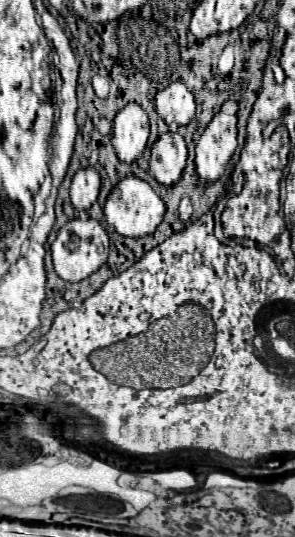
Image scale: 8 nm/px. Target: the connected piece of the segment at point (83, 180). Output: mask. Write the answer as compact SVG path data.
M94 168L78 170L74 174L72 186L70 186L70 200L72 200L74 208L78 212L88 210L96 202L98 190L100 190L100 174Z

